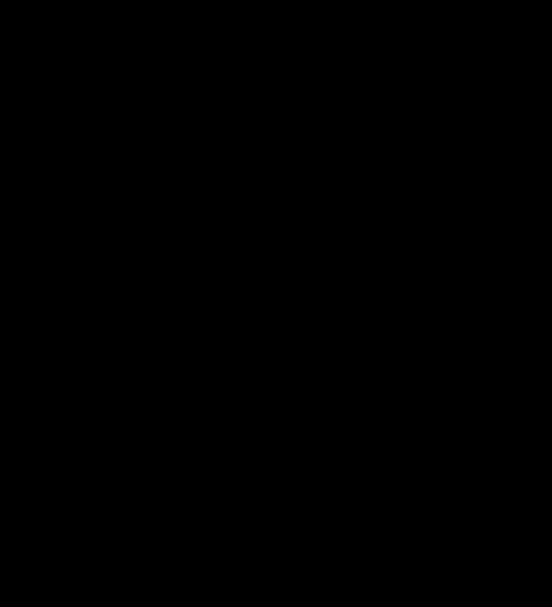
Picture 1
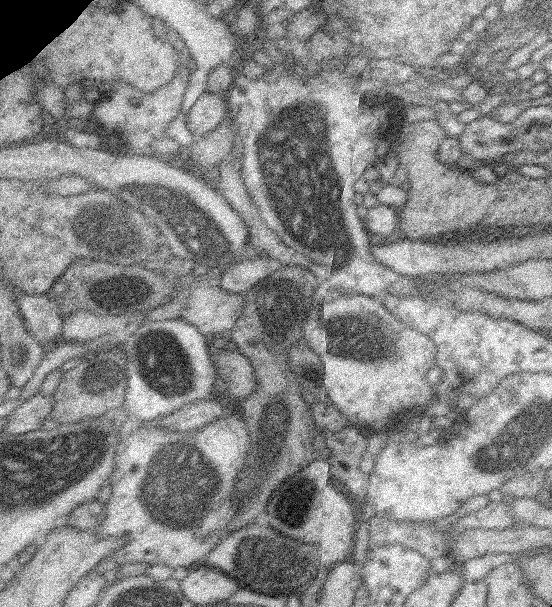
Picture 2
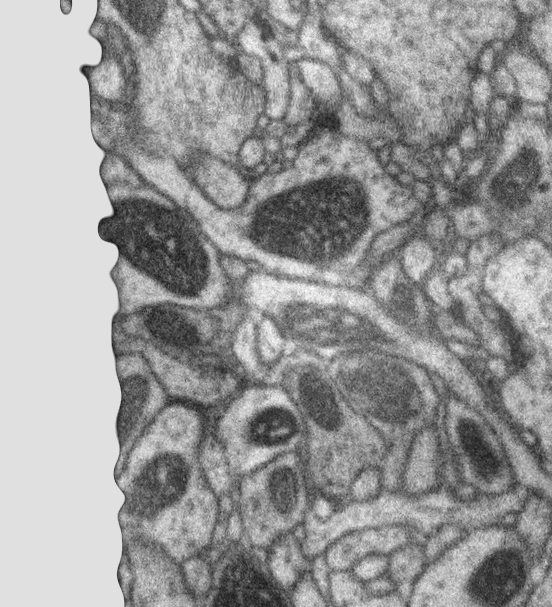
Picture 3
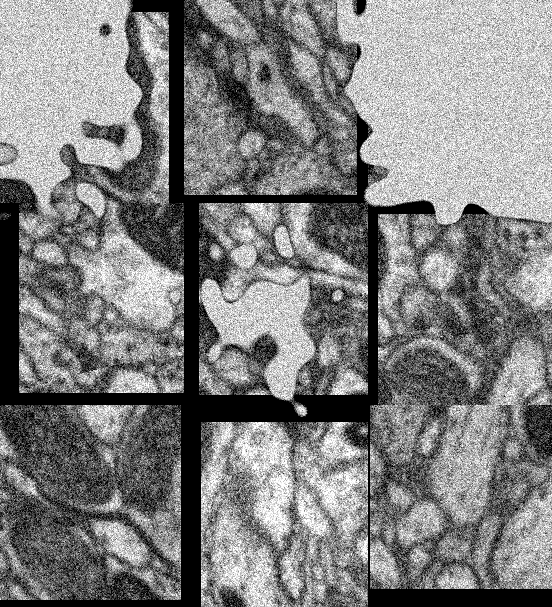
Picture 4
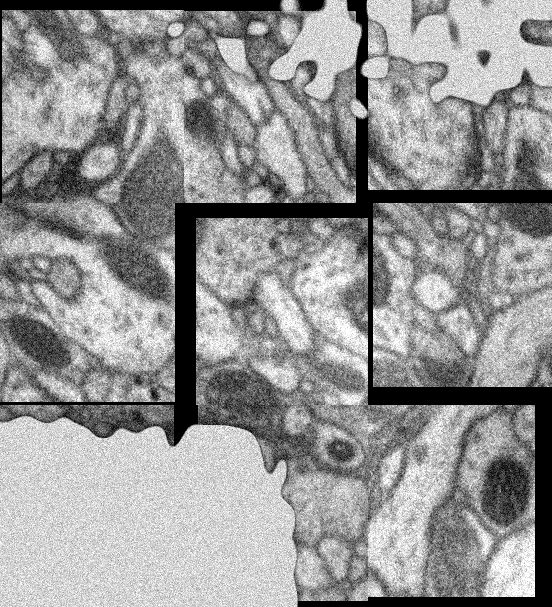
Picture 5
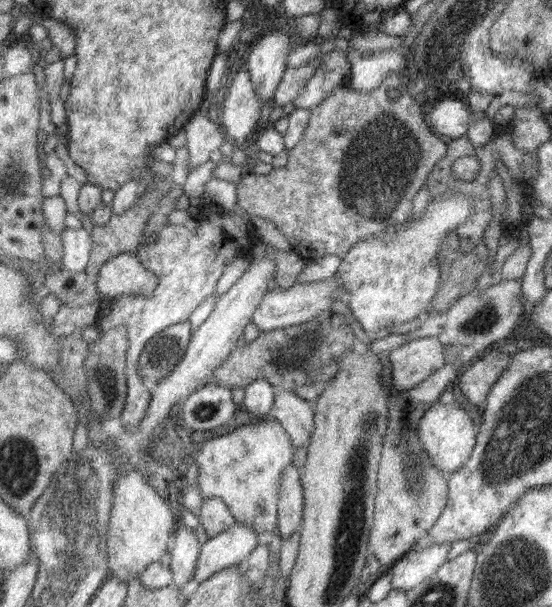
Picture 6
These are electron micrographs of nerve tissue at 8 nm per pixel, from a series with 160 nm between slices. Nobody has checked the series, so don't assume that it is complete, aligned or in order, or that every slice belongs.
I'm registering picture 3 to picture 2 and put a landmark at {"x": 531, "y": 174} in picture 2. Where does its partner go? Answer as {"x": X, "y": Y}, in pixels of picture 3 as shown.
{"x": 195, "y": 13}

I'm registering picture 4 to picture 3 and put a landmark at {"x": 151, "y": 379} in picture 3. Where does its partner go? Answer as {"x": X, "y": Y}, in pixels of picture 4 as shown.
{"x": 221, "y": 373}

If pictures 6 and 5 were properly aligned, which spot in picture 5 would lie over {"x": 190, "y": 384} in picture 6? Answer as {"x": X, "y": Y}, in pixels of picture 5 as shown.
{"x": 364, "y": 420}

